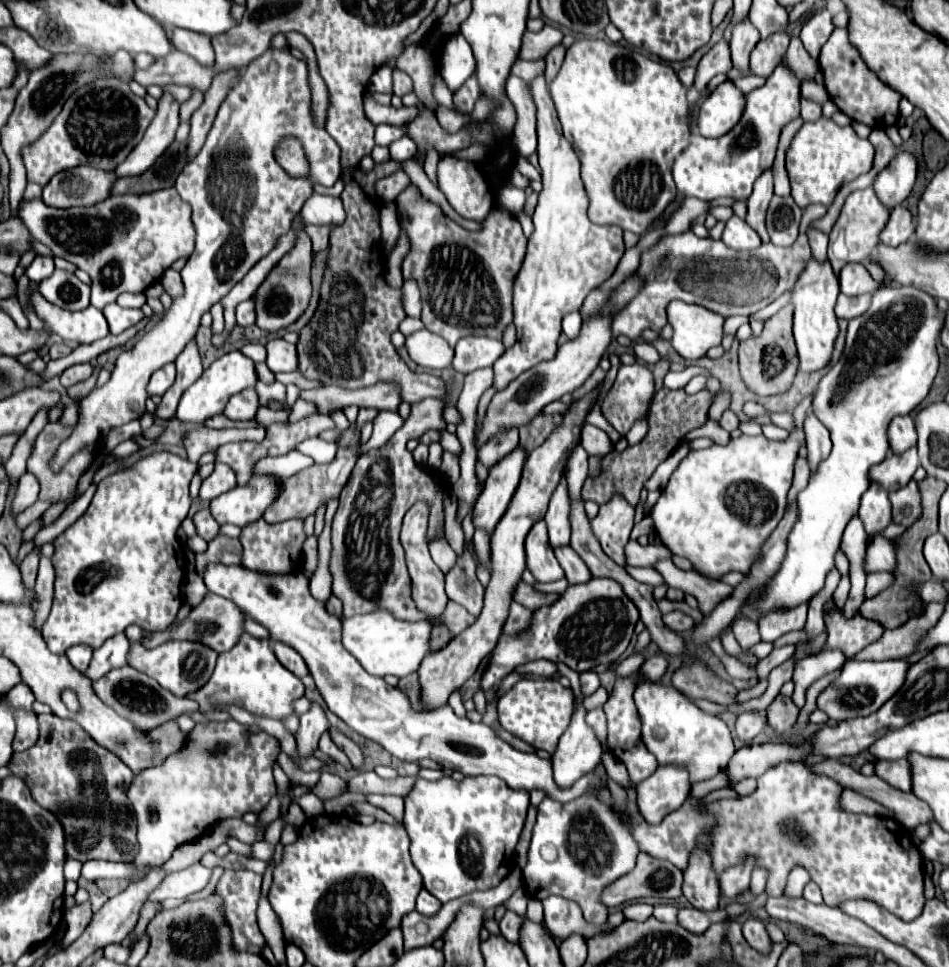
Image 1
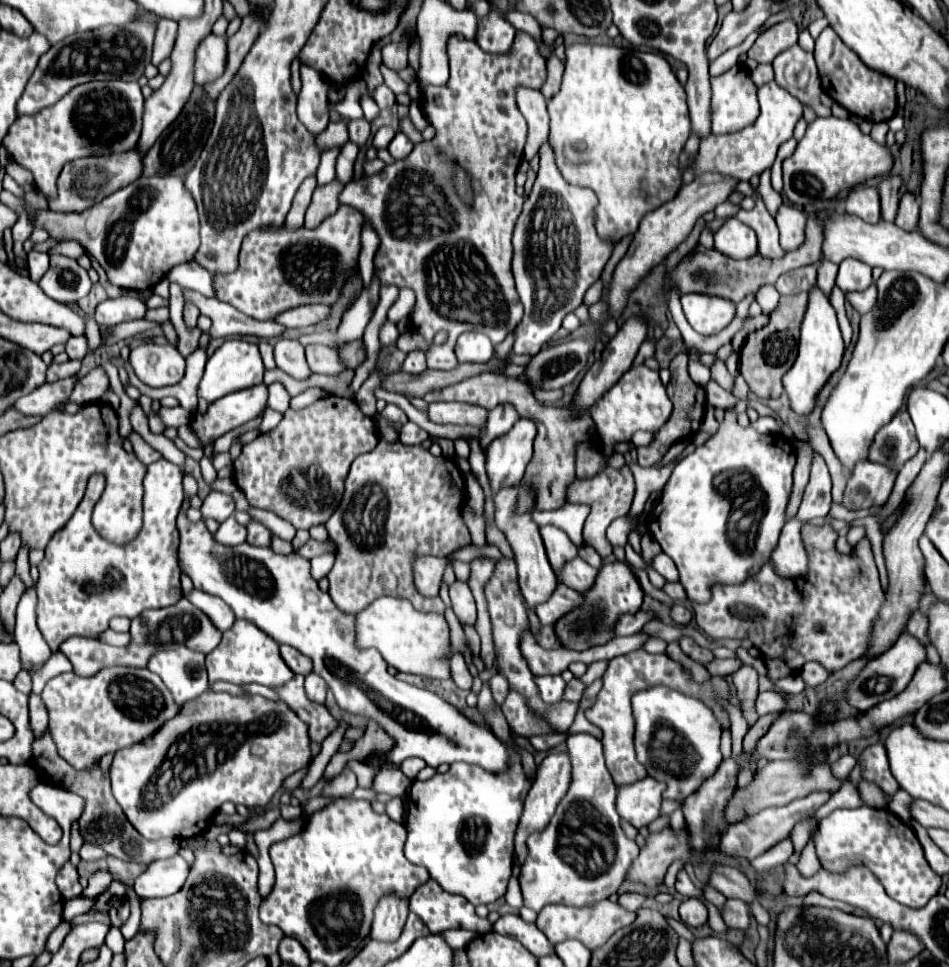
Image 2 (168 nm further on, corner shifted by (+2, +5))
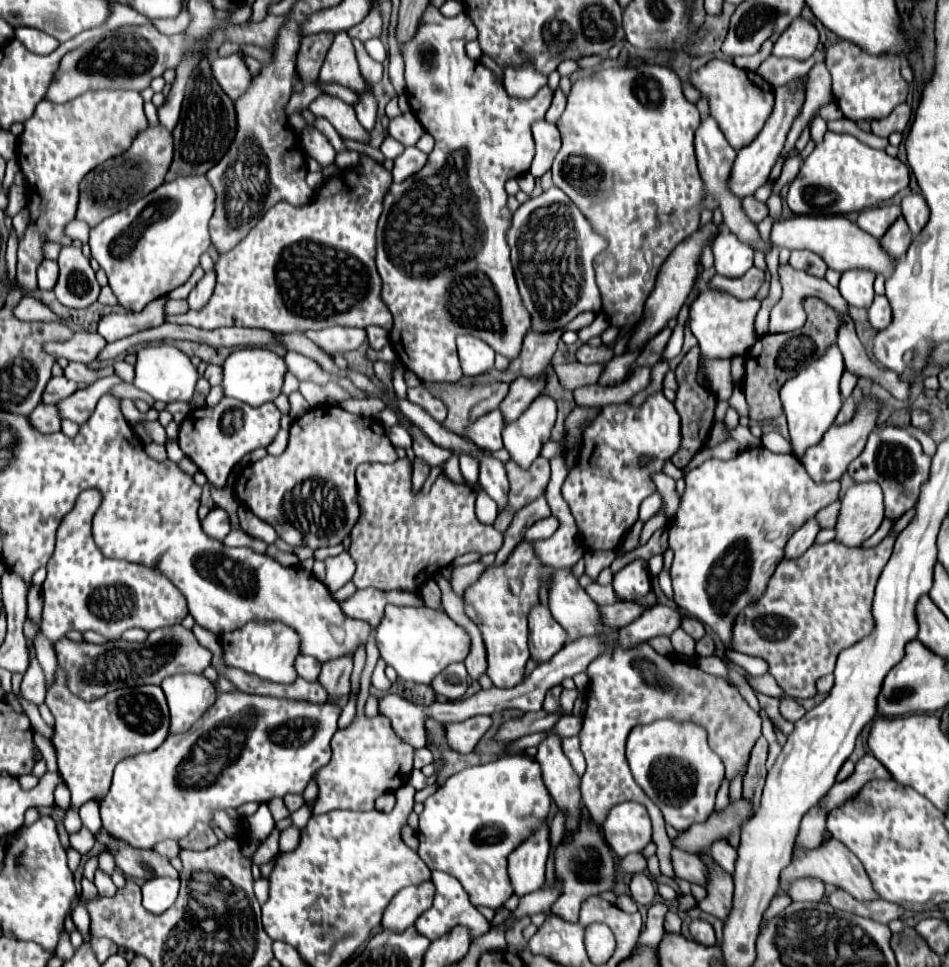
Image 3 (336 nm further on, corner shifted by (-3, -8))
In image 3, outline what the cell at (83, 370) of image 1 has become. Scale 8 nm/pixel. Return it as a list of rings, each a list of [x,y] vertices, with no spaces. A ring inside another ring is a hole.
[[[50,378],[44,394],[42,394],[42,404],[58,404],[60,400],[68,398],[70,394],[76,392],[76,382],[70,382],[68,378]]]

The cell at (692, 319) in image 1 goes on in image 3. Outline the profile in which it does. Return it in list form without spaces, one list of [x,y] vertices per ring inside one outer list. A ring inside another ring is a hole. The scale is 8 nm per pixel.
[[[706,288],[692,302],[692,308],[690,308],[690,328],[692,328],[694,336],[698,338],[702,356],[732,358],[736,354],[746,354],[758,338],[754,332],[754,318],[756,318],[758,310],[760,310],[758,298],[738,300],[728,292],[722,292],[716,288]]]

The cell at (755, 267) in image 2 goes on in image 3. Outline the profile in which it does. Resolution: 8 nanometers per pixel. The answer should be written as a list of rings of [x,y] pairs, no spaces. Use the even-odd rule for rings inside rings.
[[[752,266],[744,276],[740,278],[726,278],[726,276],[714,276],[710,280],[710,286],[712,288],[720,288],[720,290],[726,290],[730,294],[734,294],[736,298],[754,298],[756,292],[760,290],[760,286],[764,284],[764,272],[758,270],[756,266]]]

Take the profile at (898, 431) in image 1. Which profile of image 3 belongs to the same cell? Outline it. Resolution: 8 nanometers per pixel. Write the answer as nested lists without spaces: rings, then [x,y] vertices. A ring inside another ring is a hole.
[[[884,426],[876,428],[866,442],[862,454],[850,462],[848,476],[854,482],[876,482],[884,490],[884,516],[888,520],[898,520],[904,512],[914,508],[920,496],[920,486],[930,478],[932,458],[924,454],[920,442],[904,428]]]

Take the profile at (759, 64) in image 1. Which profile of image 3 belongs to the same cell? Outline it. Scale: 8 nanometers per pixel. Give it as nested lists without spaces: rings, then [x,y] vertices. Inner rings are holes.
[[[796,18],[776,40],[774,56],[786,56],[796,60],[808,60],[816,50],[820,34],[816,26],[804,18]]]

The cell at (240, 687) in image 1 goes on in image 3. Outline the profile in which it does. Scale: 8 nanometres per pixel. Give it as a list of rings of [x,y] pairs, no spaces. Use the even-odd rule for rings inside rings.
[[[246,622],[242,628],[220,636],[222,648],[224,648],[224,662],[226,666],[242,668],[250,674],[256,674],[264,680],[278,682],[278,684],[290,684],[296,678],[294,660],[300,654],[300,636],[296,630],[290,630],[290,626],[282,622]]]

